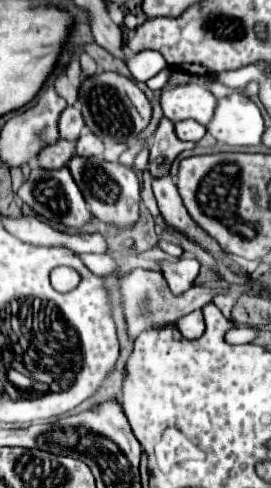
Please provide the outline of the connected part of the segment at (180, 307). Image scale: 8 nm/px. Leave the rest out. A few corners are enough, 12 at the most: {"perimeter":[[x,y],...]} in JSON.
{"perimeter":[[162,272],[120,276],[128,334],[176,322],[216,294],[170,292]]}

